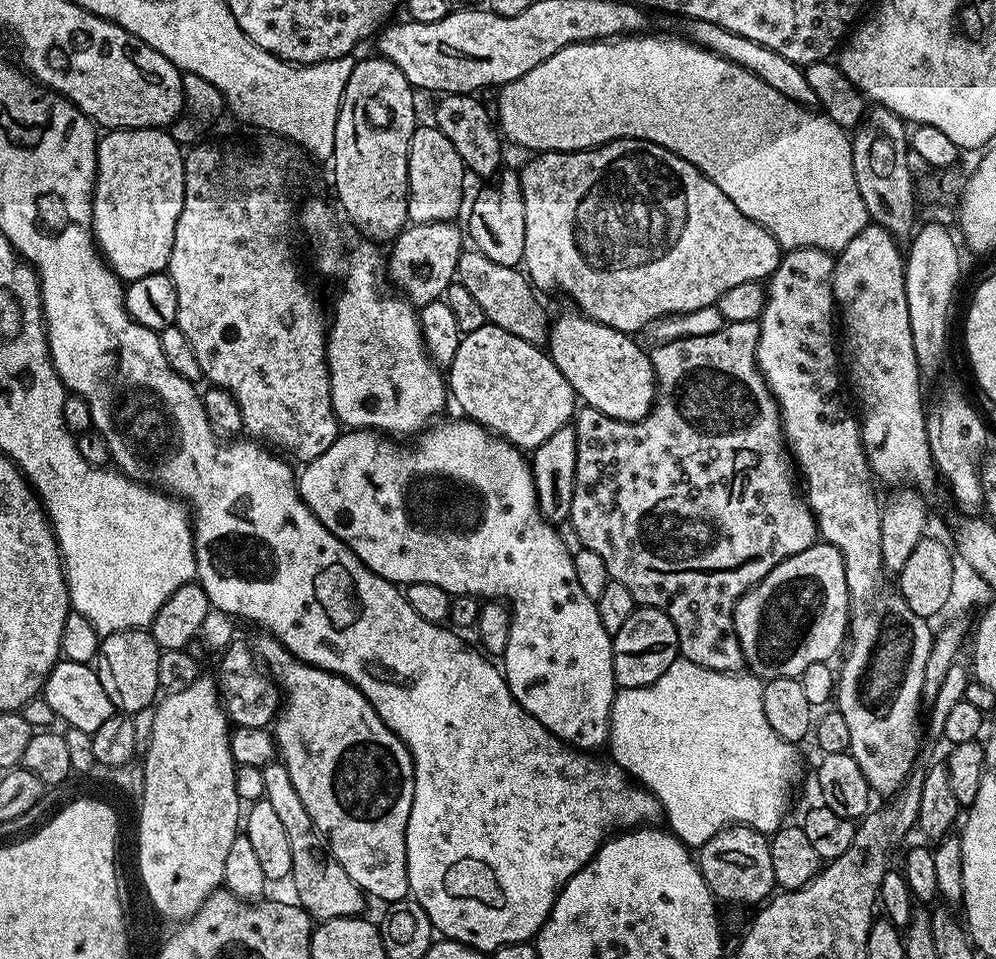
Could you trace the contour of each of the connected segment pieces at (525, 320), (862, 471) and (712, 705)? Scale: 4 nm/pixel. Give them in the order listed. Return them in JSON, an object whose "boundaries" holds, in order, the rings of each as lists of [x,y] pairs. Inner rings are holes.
{"boundaries":[[[[464,250],[460,253],[456,275],[458,283],[476,299],[478,306],[484,311],[487,323],[528,340],[531,344],[540,346],[545,343],[550,324],[549,321],[544,321],[544,316],[532,297],[533,285],[523,271],[510,266],[498,266],[498,262],[490,262],[490,258],[486,258],[486,254],[481,252]]],[[[793,248],[791,250],[785,251],[783,255],[781,255],[780,264],[777,266],[777,268],[775,268],[775,270],[772,271],[771,277],[766,284],[764,312],[762,315],[760,315],[760,319],[758,321],[760,326],[760,339],[756,341],[756,364],[758,367],[760,367],[760,373],[764,375],[764,381],[766,381],[766,383],[768,384],[768,389],[772,392],[772,397],[776,399],[776,403],[780,406],[780,423],[782,425],[784,439],[786,441],[787,447],[790,449],[790,455],[794,461],[795,467],[798,469],[799,475],[802,477],[803,487],[804,484],[806,487],[808,487],[808,492],[806,491],[806,499],[809,508],[812,509],[813,516],[815,516],[816,518],[816,526],[819,535],[822,537],[823,543],[834,545],[835,548],[837,548],[837,550],[839,550],[839,552],[842,554],[842,558],[844,559],[844,569],[846,570],[846,586],[848,587],[848,610],[850,613],[850,639],[847,641],[846,651],[843,653],[843,656],[845,655],[844,661],[841,662],[840,668],[838,664],[838,675],[836,678],[836,686],[834,689],[834,704],[835,707],[842,714],[842,718],[846,718],[846,726],[850,730],[850,746],[848,747],[848,751],[851,752],[852,757],[854,758],[854,762],[858,762],[858,766],[862,766],[862,774],[866,774],[866,782],[868,783],[869,789],[871,789],[873,793],[881,792],[881,794],[884,796],[895,797],[897,793],[899,793],[900,789],[903,788],[905,784],[907,784],[909,776],[912,775],[918,763],[918,757],[916,757],[916,755],[918,755],[920,752],[920,732],[922,736],[922,712],[920,716],[920,708],[922,709],[922,682],[926,678],[926,658],[930,658],[930,654],[932,653],[932,637],[934,635],[934,632],[933,629],[928,629],[929,621],[923,616],[914,614],[914,610],[910,610],[910,606],[906,606],[906,602],[902,597],[900,597],[899,591],[897,591],[897,589],[893,587],[893,585],[892,588],[890,585],[888,585],[889,577],[884,571],[884,563],[882,562],[882,538],[880,537],[880,513],[882,511],[882,504],[881,501],[876,501],[875,486],[877,487],[877,485],[874,483],[872,467],[868,465],[868,455],[864,452],[864,443],[860,441],[860,425],[858,423],[857,417],[853,415],[853,413],[852,416],[850,413],[848,413],[848,408],[846,405],[844,405],[843,398],[840,397],[840,380],[842,384],[842,356],[841,353],[838,351],[838,328],[837,325],[836,328],[834,325],[832,325],[832,316],[834,320],[834,313],[837,311],[836,299],[834,298],[834,294],[832,293],[833,263],[833,257],[829,255],[829,253],[825,252],[823,248]]],[[[678,658],[666,666],[666,674],[658,678],[650,686],[641,688],[620,688],[612,703],[612,714],[608,723],[608,744],[612,748],[611,759],[633,781],[639,782],[649,792],[655,794],[662,809],[663,819],[668,819],[667,827],[672,835],[687,844],[689,849],[699,850],[703,844],[710,842],[714,834],[718,834],[731,824],[749,824],[754,830],[765,834],[775,833],[776,829],[785,823],[784,807],[788,804],[788,787],[800,776],[800,756],[796,753],[797,745],[791,740],[784,740],[774,730],[770,730],[770,722],[766,722],[766,710],[762,706],[762,694],[765,681],[759,676],[753,676],[747,670],[738,672],[719,672],[706,666],[698,666],[698,662],[690,662]]]]}

